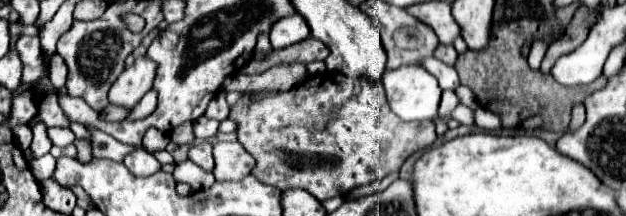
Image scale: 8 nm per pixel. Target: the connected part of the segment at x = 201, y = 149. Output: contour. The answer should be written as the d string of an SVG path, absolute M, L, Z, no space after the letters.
M208 141L200 143L200 145L192 145L188 151L188 159L192 163L196 163L198 167L202 167L204 171L212 171L214 169L214 157L212 157L212 145Z

